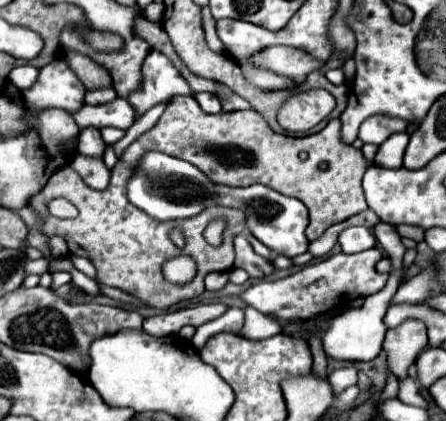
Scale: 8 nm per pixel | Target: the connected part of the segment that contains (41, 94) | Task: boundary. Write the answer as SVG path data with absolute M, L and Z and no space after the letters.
M56 59L44 65L38 73L36 83L22 93L32 115L38 115L40 111L50 107L60 107L76 113L84 105L84 95L84 83L80 83L76 73L70 71L64 59Z

